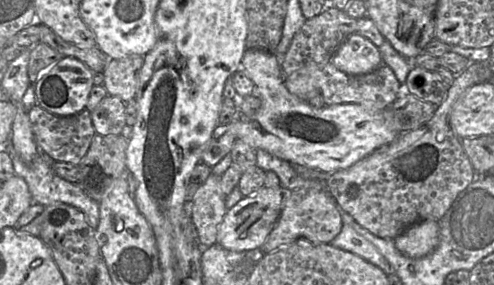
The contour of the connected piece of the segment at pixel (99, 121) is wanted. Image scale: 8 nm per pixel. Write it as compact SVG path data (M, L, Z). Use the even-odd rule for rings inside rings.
M107 95L91 112L92 123L99 135L119 135L125 121L125 102L120 98Z

